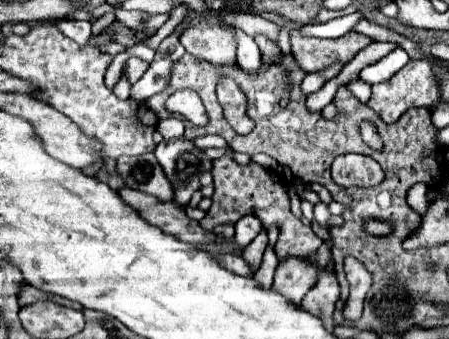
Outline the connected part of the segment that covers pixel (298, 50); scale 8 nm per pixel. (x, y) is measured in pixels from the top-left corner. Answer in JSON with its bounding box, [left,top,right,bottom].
[290,30,370,73]

